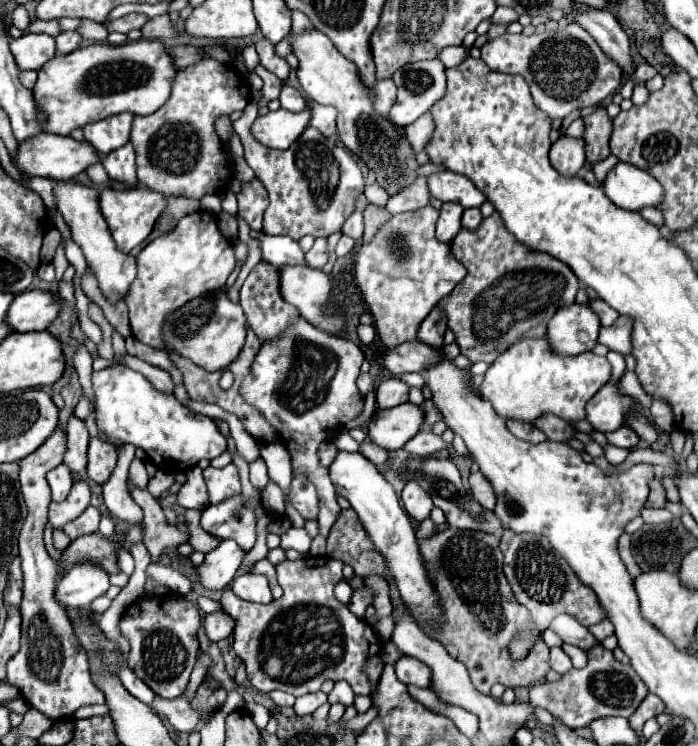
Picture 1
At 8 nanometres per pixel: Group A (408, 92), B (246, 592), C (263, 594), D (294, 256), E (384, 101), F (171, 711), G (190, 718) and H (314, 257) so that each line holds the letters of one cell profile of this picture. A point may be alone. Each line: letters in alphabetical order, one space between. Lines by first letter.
A
B C
D
E
F G
H

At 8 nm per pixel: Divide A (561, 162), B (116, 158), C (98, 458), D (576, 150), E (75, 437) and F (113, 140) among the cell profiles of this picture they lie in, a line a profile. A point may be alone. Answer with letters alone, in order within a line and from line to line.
A D
B
C
E
F

